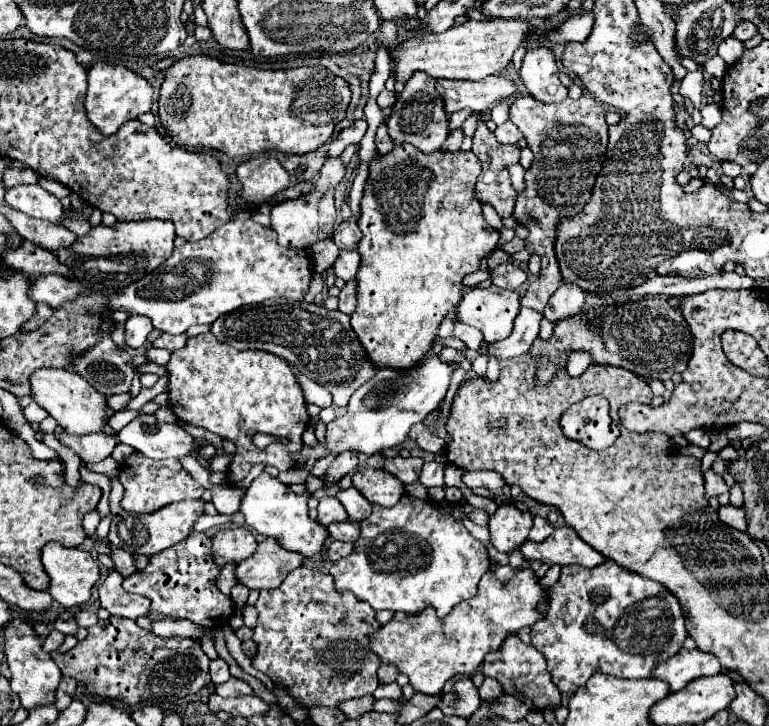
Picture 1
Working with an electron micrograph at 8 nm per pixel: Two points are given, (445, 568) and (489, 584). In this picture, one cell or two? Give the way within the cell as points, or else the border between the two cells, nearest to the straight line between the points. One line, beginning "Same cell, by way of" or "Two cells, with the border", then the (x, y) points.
Two cells, with the border (451, 613), (452, 609), (454, 609), (455, 606), (462, 604), (462, 601), (473, 599), (477, 595), (477, 586), (480, 582), (480, 579), (490, 570)

